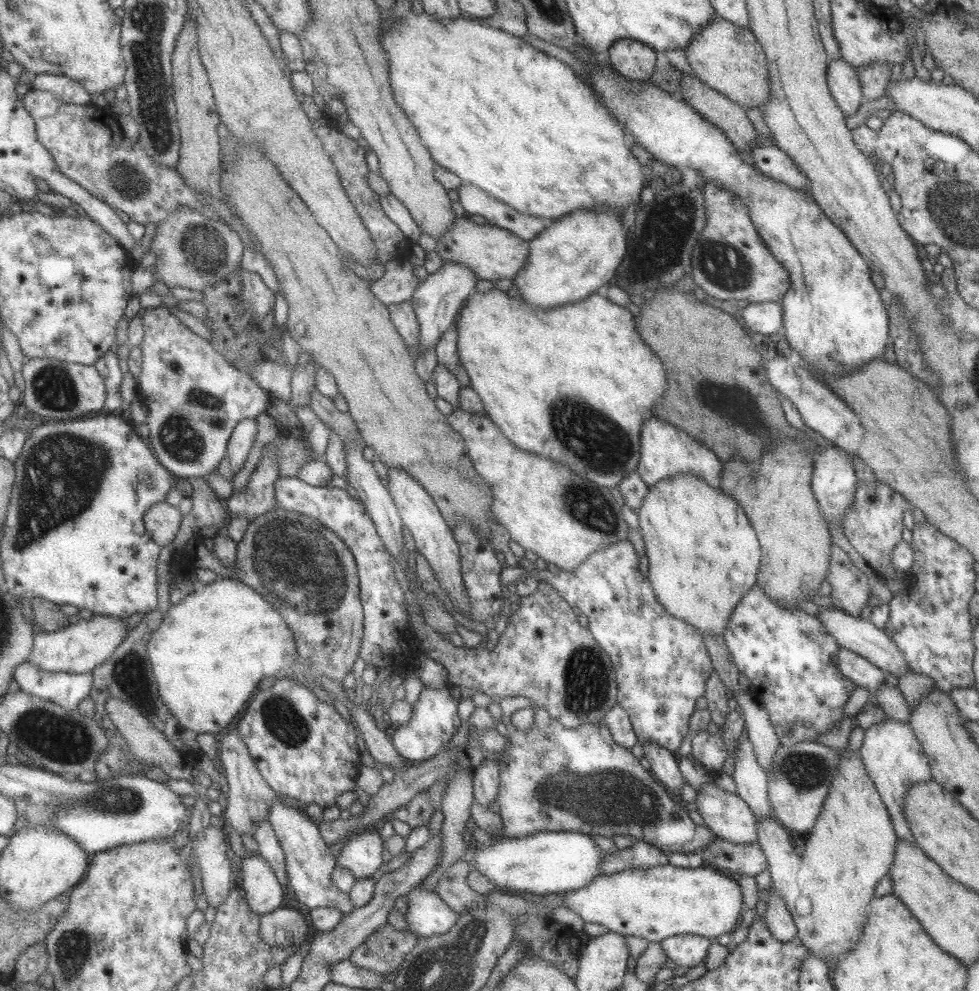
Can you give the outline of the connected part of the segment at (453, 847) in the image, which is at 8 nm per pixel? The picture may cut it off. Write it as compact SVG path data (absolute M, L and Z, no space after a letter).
M457 771L447 782L442 790L442 797L440 802L440 811L443 814L442 825L440 827L441 830L441 848L439 848L439 854L441 858L439 858L439 862L437 862L437 866L433 868L433 872L425 878L425 880L421 880L419 882L419 889L423 889L423 891L434 891L435 885L439 883L439 879L443 877L443 873L447 871L449 866L458 862L457 859L466 850L469 850L467 844L463 842L461 839L461 831L464 830L465 822L469 820L469 816L471 816L471 805L474 801L473 796L473 787L472 787L472 776L467 771Z

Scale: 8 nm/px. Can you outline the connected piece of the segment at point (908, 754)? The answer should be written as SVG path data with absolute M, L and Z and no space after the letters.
M884 715L880 722L872 724L865 730L858 755L864 764L867 776L883 801L883 806L889 813L895 836L903 838L907 843L914 843L908 822L904 819L903 799L912 784L927 782L932 776L927 757L909 723L897 722Z

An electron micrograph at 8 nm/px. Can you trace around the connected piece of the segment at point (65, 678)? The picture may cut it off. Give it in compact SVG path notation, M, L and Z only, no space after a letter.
M31 660L17 667L14 678L25 692L52 700L68 711L79 709L94 687L94 673L49 672Z

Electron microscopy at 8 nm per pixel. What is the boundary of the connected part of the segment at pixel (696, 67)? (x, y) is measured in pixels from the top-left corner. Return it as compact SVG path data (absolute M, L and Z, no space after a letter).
M713 16L683 48L686 61L695 76L713 90L736 102L744 109L760 110L770 96L766 56L749 29L737 27L719 16Z

